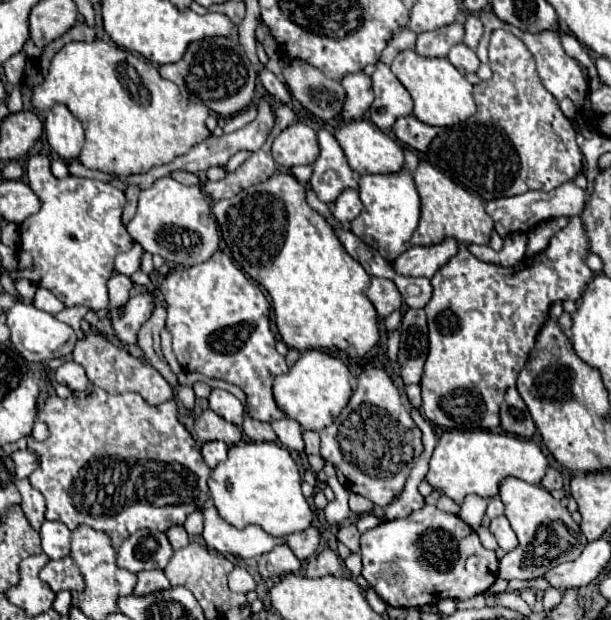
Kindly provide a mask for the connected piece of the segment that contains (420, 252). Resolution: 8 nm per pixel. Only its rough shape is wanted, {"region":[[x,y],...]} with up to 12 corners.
{"region":[[453,237],[411,247],[393,269],[405,277],[431,279],[451,257]]}

